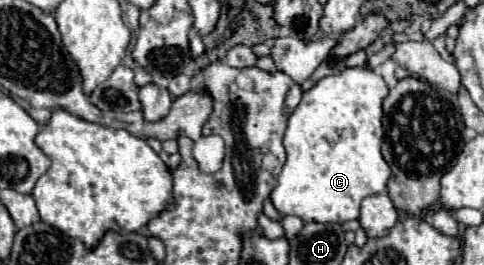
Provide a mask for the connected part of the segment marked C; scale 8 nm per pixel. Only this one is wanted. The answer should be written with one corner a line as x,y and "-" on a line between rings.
343,68
339,74
325,76
311,90
303,92
303,98
289,118
285,130
287,162
279,174
277,186
271,192
275,208
287,216
299,216
303,222
337,222
355,220
359,216
359,204
365,196
381,194
387,188
391,168
381,156
383,126
381,126
381,102
387,96
387,86
381,76
371,68

